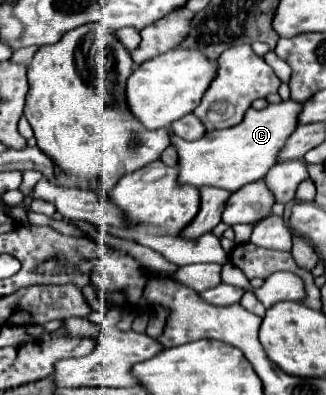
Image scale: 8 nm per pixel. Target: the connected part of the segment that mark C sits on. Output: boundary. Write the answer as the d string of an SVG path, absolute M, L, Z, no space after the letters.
M285 100L279 104L269 104L263 110L249 108L245 112L245 118L225 130L207 132L199 140L183 140L173 136L173 146L179 154L179 184L189 184L195 188L201 186L215 186L215 188L227 188L229 192L239 190L245 184L261 180L267 170L275 164L277 152L283 148L287 136L297 126L297 114L301 110L301 104L293 100Z

